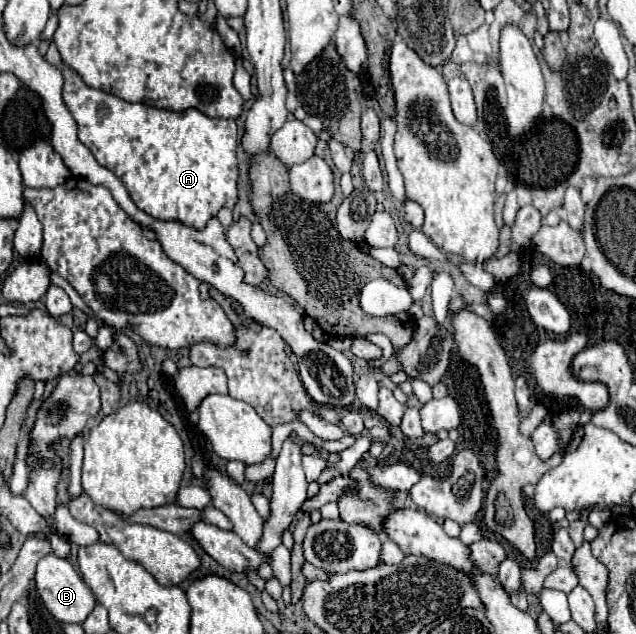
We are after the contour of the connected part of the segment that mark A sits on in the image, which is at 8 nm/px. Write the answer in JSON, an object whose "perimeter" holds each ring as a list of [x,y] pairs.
{"perimeter":[[[55,44],[49,46],[45,60],[51,66],[63,70],[63,100],[73,114],[79,126],[79,140],[93,152],[97,162],[109,168],[115,176],[119,176],[131,194],[133,202],[147,214],[159,220],[179,220],[193,228],[203,228],[211,216],[215,216],[223,206],[233,208],[237,204],[237,126],[235,120],[225,118],[209,118],[201,114],[197,108],[189,108],[183,112],[153,108],[147,104],[131,104],[115,94],[95,90],[87,86],[77,72],[61,60],[61,54]]]}

